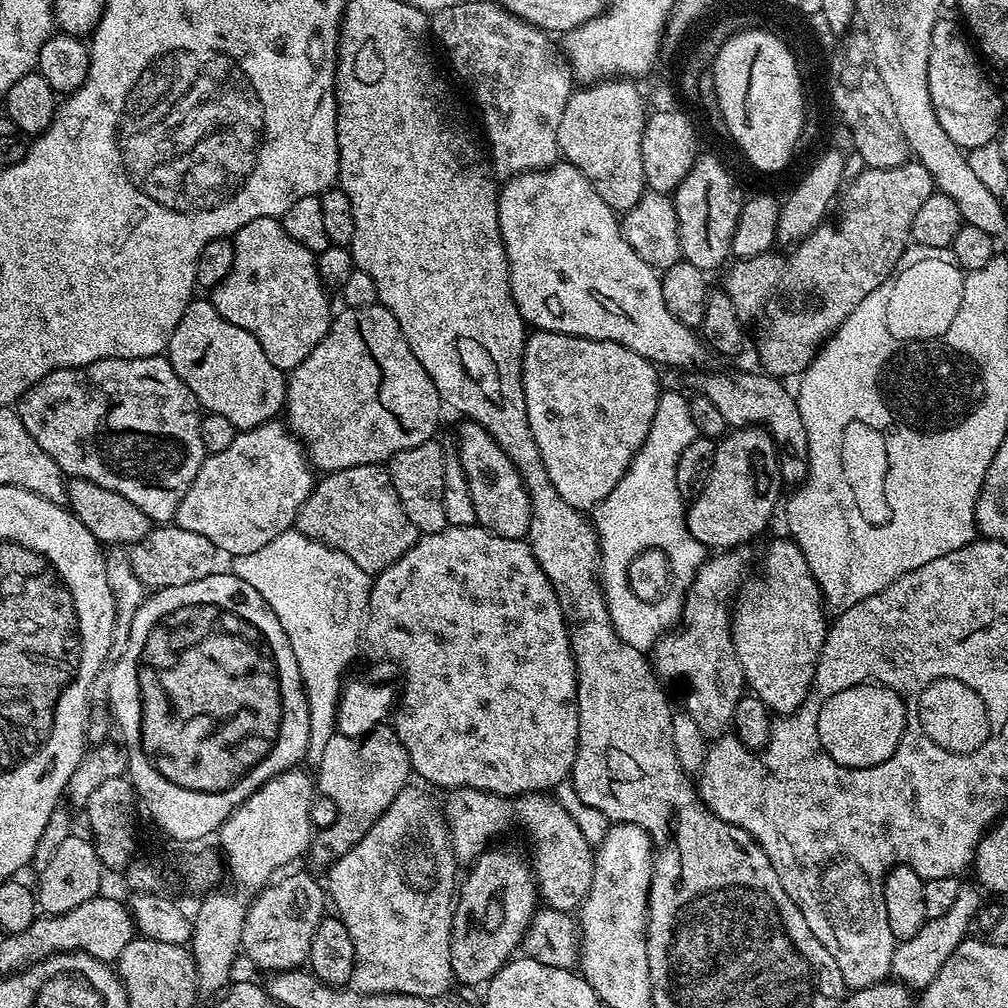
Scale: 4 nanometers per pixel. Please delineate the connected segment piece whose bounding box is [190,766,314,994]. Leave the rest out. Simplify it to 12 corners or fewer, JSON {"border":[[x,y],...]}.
{"border":[[267,780],[218,830],[236,888],[209,891],[190,951],[201,993],[233,979],[250,898],[309,851],[314,780]]}

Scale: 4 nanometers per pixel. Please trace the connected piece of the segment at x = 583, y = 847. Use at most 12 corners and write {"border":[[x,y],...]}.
{"border":[[453,788],[442,800],[457,861],[525,828],[547,907],[575,913],[594,845],[555,795]]}

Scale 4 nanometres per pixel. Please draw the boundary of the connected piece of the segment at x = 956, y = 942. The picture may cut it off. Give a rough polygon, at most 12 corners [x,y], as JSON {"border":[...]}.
{"border":[[981,891],[897,943],[891,975],[923,990],[967,937]]}

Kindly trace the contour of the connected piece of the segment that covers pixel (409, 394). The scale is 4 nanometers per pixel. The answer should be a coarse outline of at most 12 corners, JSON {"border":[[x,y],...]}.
{"border":[[345,307],[286,376],[313,469],[437,435],[439,390],[394,314]]}

